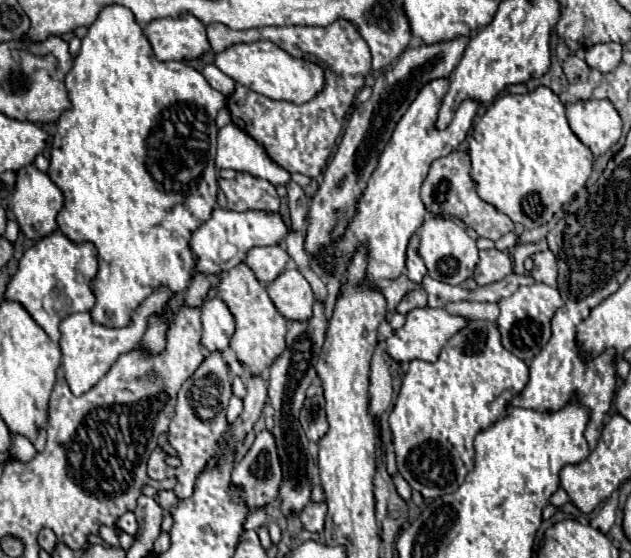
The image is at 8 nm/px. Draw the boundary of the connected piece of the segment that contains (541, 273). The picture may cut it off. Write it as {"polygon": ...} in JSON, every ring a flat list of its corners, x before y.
{"polygon":[[550,250,534,254,534,268,532,268,532,278,536,282,544,282,548,286,556,286,556,276,558,276,558,266,556,266,556,256]]}

